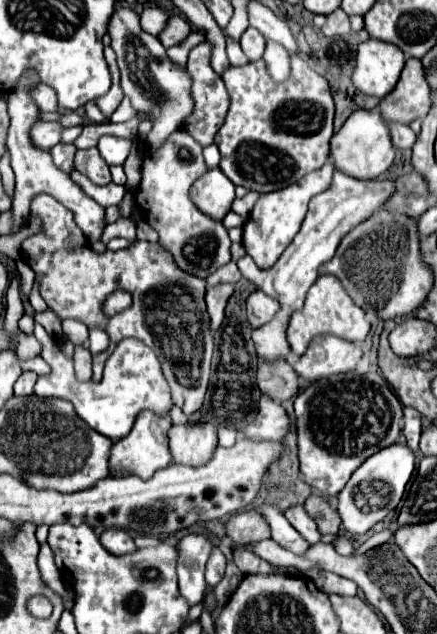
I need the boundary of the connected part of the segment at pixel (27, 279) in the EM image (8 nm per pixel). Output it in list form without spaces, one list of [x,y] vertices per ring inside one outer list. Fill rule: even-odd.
[[[22,259],[16,261],[16,268],[20,273],[20,279],[22,279],[22,291],[24,291],[24,295],[28,295],[35,281],[35,273],[28,263]]]

